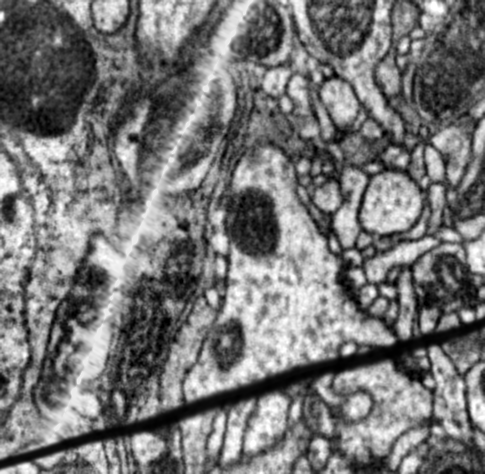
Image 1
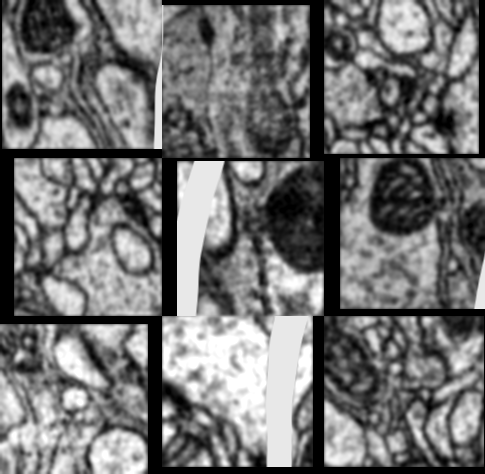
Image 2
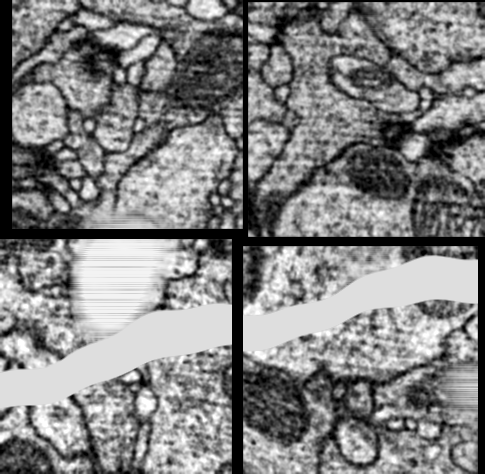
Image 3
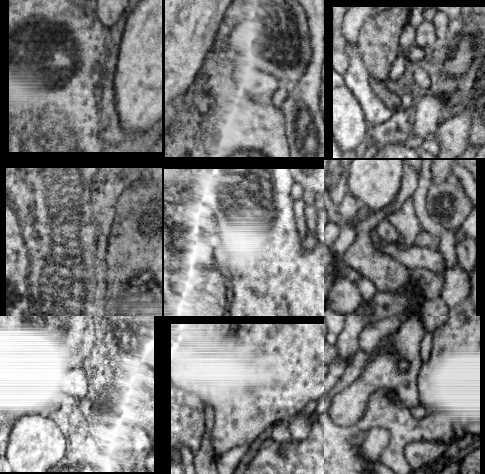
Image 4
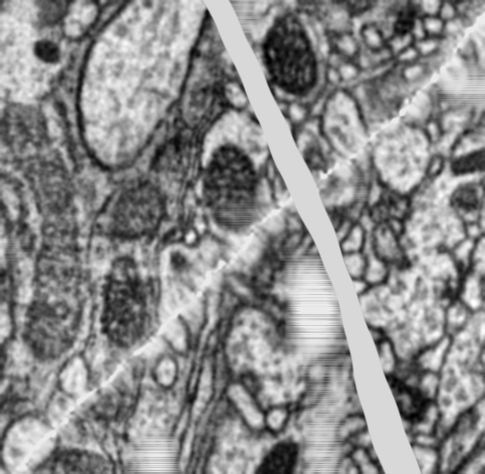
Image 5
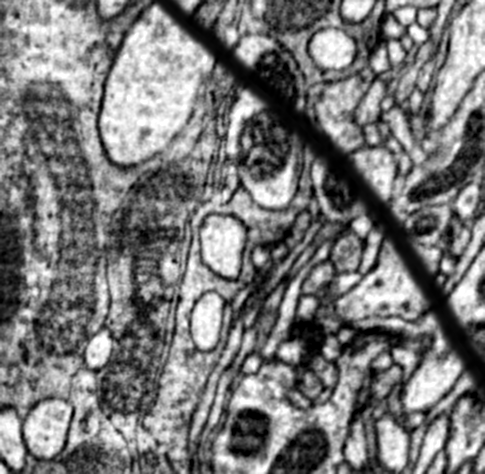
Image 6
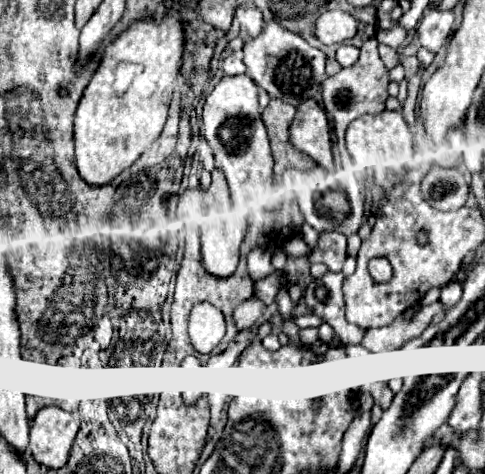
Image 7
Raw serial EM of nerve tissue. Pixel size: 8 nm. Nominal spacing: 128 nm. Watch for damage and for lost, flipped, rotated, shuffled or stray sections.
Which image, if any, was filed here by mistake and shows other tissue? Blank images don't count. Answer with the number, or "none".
3

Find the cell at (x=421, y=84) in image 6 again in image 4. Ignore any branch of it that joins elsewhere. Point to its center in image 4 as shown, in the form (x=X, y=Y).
(x=427, y=121)

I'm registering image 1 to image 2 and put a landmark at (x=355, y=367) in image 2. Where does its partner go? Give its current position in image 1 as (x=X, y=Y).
(x=447, y=63)

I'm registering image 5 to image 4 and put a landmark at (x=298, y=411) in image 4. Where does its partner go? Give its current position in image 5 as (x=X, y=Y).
(x=276, y=412)

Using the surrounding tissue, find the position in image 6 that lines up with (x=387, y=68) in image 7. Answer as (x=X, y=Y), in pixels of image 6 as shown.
(x=379, y=90)

